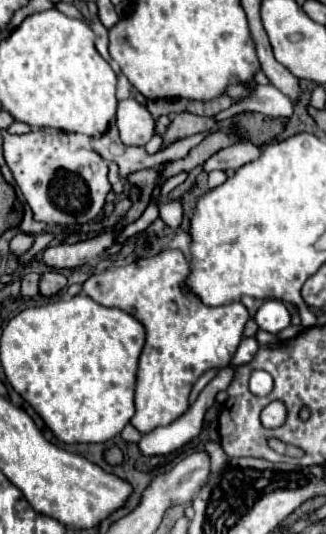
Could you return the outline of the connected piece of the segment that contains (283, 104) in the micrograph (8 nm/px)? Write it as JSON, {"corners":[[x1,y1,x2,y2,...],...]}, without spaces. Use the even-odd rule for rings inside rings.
{"corners":[[272,84,256,86,248,98,234,104,232,108,219,112,214,119,219,122,238,114,238,112,244,112,244,110,260,112,260,114,274,116,274,118,290,118,292,112,294,112,294,104,288,100,288,96,284,96]]}

